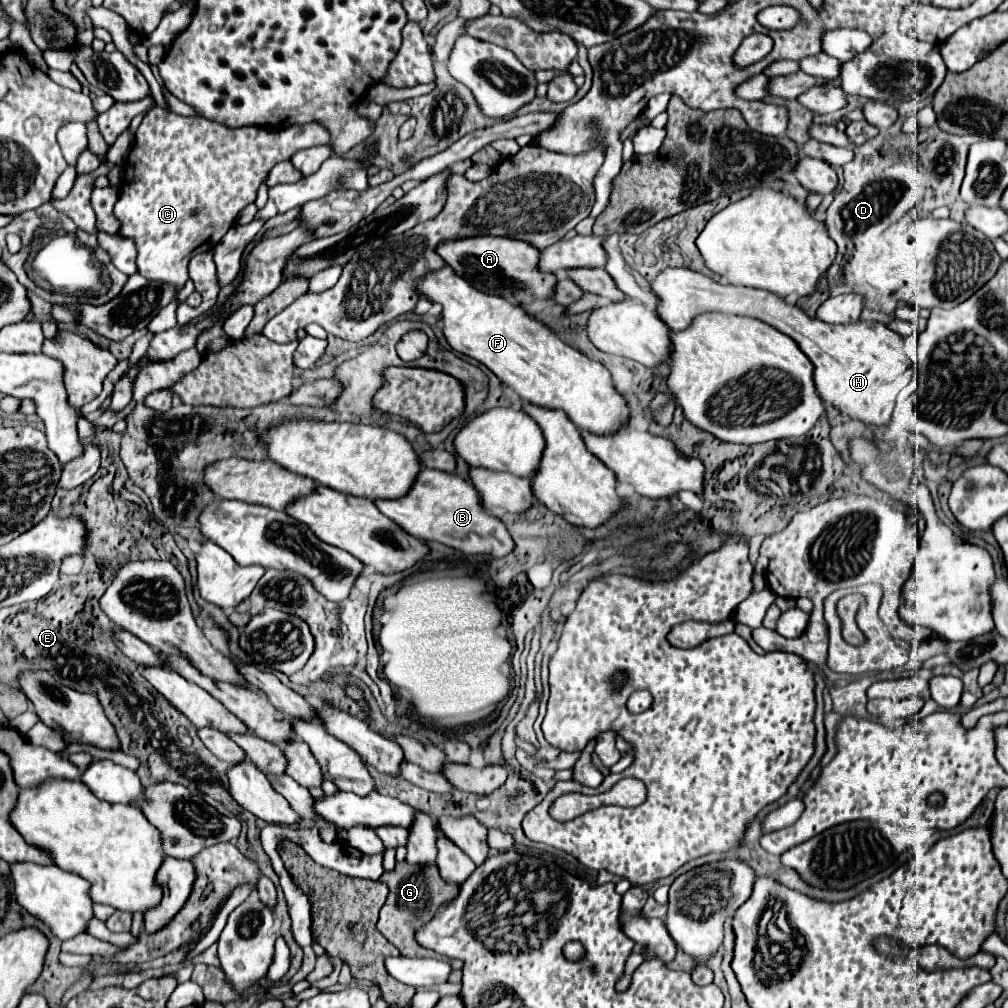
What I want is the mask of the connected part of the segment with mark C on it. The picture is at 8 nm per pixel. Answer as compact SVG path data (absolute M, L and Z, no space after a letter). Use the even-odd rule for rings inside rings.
M161 107L151 109L137 133L133 149L127 155L123 165L123 183L119 201L115 203L115 217L121 221L121 235L127 235L137 245L137 273L145 279L163 281L175 287L175 297L167 307L163 307L157 317L149 323L151 333L161 333L177 327L175 309L179 305L177 297L189 279L187 263L193 255L201 253L201 249L213 249L229 227L235 223L239 211L255 201L257 189L271 167L279 161L291 159L291 155L299 149L313 145L327 145L331 139L327 127L319 121L311 121L305 125L291 125L287 129L267 129L267 127L241 127L229 129L221 123L209 121L205 117L183 117L175 113L165 113Z

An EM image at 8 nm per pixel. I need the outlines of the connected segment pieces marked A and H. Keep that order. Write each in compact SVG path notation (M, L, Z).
M485 235L477 239L459 239L459 243L441 243L439 253L443 253L443 259L449 267L455 269L457 275L467 279L475 289L483 293L499 295L519 305L533 301L549 301L555 295L555 273L543 273L539 269L541 249L533 247L527 241Z
M667 269L651 283L651 289L659 295L659 317L671 331L683 331L695 317L719 311L725 315L745 315L761 319L781 333L795 339L799 349L811 359L815 371L813 381L821 399L849 417L855 417L867 425L885 425L891 419L897 393L911 381L915 371L913 363L903 351L903 337L891 331L879 321L857 321L847 325L831 325L817 317L809 317L801 307L785 303L783 297L771 291L721 285L711 277L705 277L691 269Z

